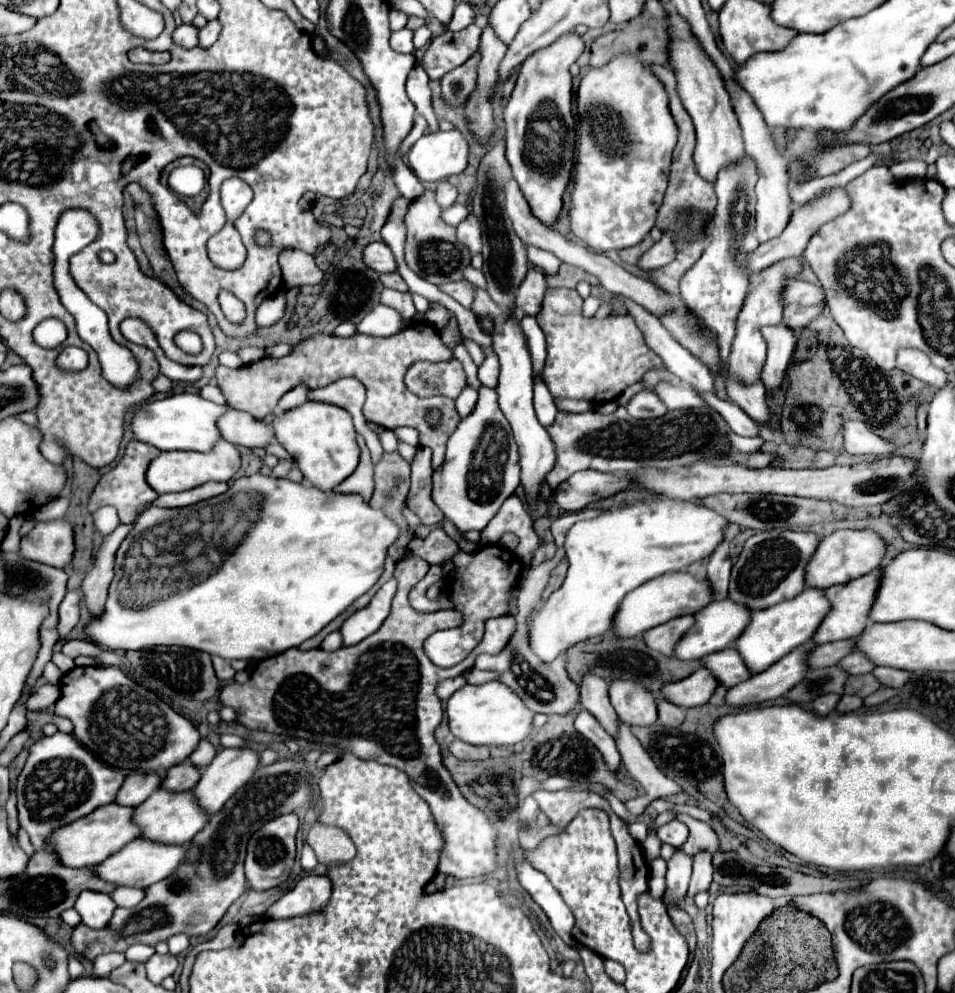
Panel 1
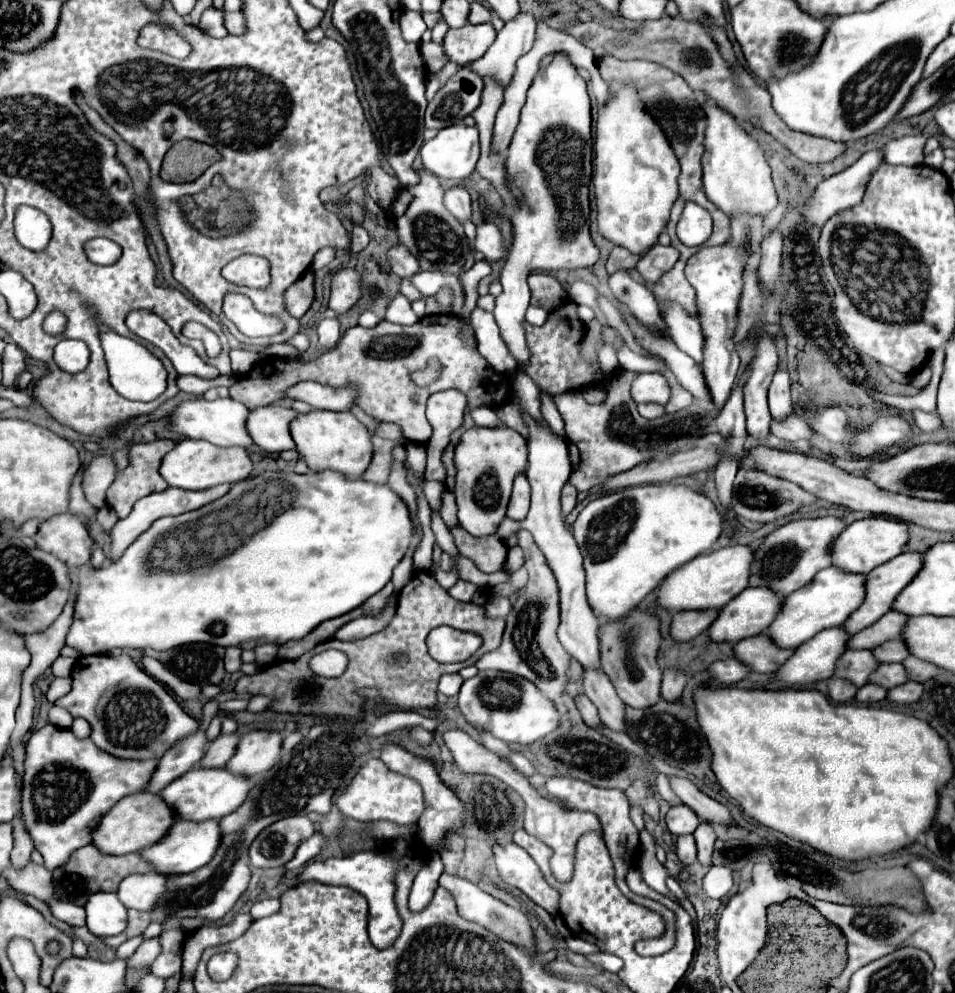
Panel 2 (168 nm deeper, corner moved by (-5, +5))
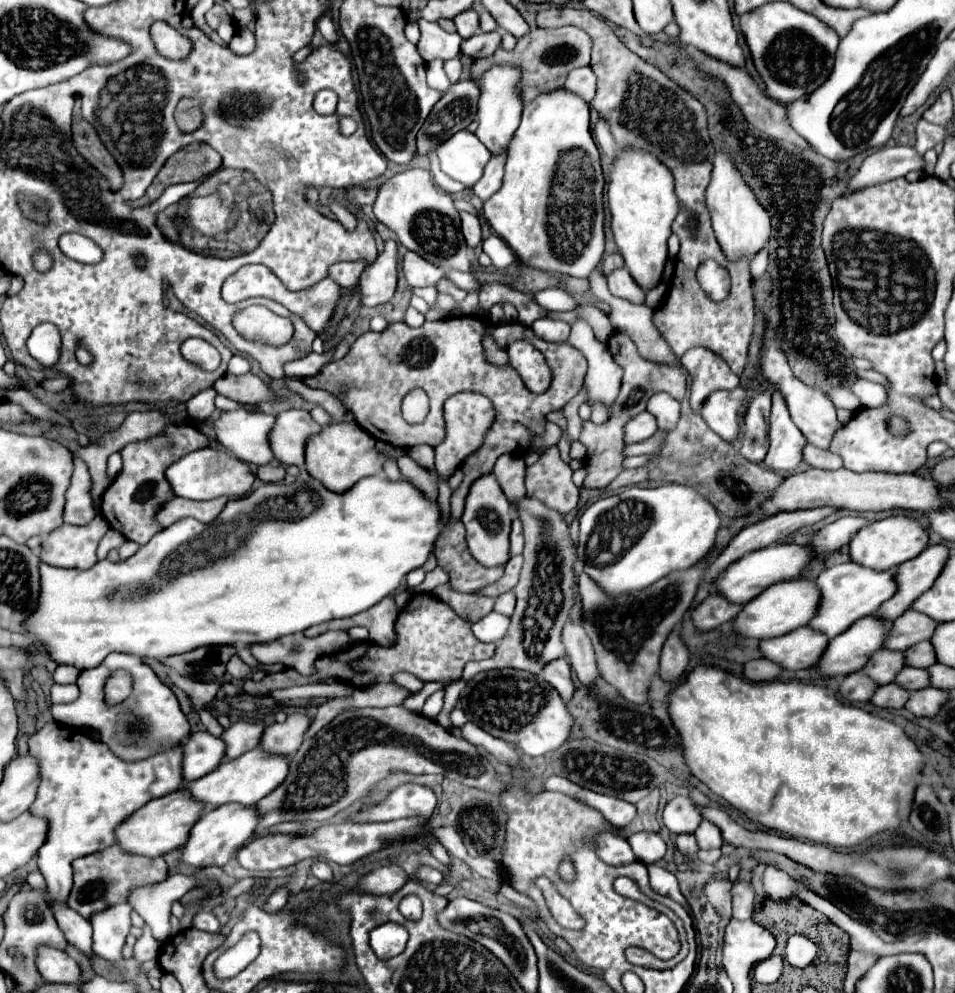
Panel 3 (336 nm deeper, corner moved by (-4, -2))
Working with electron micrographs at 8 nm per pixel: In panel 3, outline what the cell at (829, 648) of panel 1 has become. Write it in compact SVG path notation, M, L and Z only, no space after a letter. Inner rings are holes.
M904 611L896 621L892 621L890 631L886 633L886 641L884 641L884 649L890 651L904 651L910 645L930 639L934 633L934 627L938 623L918 611Z

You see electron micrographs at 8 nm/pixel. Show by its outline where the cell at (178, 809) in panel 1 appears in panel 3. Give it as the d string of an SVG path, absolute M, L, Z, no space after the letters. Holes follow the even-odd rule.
M256 747L234 761L220 763L214 771L210 771L200 779L184 783L182 789L188 791L192 799L202 803L208 811L224 803L240 803L244 807L250 807L250 805L256 805L262 797L266 797L274 787L278 787L286 779L286 775L288 775L288 757L268 755Z

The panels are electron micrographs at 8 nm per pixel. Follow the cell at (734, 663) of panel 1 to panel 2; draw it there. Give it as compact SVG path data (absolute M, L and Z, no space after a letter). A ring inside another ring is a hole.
M767 634L745 638L735 644L735 656L755 672L777 672L793 652L795 648L779 648Z

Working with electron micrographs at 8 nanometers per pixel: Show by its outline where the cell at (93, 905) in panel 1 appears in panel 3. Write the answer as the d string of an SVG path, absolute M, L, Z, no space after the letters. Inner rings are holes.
M120 903L118 907L108 907L108 911L98 911L92 915L92 927L94 927L94 953L110 959L120 961L122 959L122 945L126 941L126 935L130 933L132 921L130 921L130 905Z

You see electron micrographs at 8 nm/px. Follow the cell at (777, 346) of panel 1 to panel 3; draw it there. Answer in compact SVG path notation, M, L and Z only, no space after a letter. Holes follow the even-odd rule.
M776 389L772 393L772 415L770 415L770 449L764 465L774 471L794 471L802 461L802 447L806 445L804 435L792 423L788 407Z

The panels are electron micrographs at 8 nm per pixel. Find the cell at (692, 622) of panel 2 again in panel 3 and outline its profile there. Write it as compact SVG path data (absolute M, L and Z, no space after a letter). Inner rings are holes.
M714 593L714 595L706 597L702 603L698 603L696 607L692 607L688 611L688 617L692 619L696 629L712 631L712 629L718 629L722 623L732 621L740 609L742 609L742 605L728 603L722 595Z

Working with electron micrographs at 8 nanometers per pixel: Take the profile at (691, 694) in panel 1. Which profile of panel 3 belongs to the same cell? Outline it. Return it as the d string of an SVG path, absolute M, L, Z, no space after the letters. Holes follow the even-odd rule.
M754 659L754 661L748 661L742 665L742 673L748 681L752 683L760 683L760 681L772 681L782 669L768 661L768 659Z

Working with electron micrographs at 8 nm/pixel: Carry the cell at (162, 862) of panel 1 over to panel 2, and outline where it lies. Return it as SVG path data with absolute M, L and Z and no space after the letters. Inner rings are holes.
M177 820L173 828L169 830L169 836L161 840L161 844L153 844L153 848L147 848L145 852L139 852L149 860L149 864L155 866L157 874L187 874L195 872L197 868L205 866L213 860L215 852L221 846L221 828L217 820L203 820L203 822L191 822L191 820Z

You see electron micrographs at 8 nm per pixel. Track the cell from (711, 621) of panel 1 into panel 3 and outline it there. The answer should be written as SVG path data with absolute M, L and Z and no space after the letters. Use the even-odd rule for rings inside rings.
M782 581L774 583L772 587L764 589L758 597L754 597L750 603L746 603L734 619L734 631L740 637L748 639L768 639L768 637L780 637L796 627L804 627L814 615L818 607L818 587L816 583L802 583L802 581Z

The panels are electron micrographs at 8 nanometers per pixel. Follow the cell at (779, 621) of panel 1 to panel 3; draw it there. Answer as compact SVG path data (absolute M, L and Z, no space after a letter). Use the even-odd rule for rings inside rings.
M852 561L824 569L820 577L816 579L816 585L820 589L820 603L818 603L816 617L812 617L808 627L812 631L824 633L828 639L840 635L858 619L872 615L880 607L880 603L884 603L884 599L890 599L896 593L894 569L892 571L870 571L868 567L860 567Z

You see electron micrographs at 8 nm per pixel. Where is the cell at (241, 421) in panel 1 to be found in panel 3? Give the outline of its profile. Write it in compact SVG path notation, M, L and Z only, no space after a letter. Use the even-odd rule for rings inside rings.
M288 409L276 417L272 435L268 435L274 459L282 465L302 465L304 463L304 443L312 433L322 427L312 421L310 413L304 409Z

